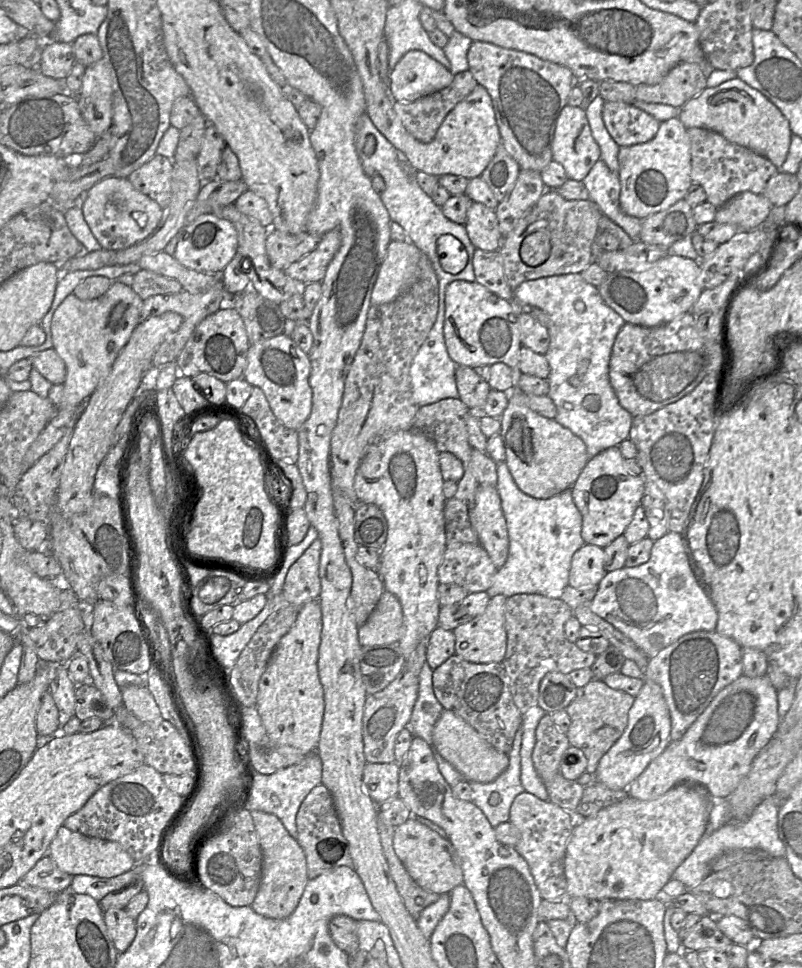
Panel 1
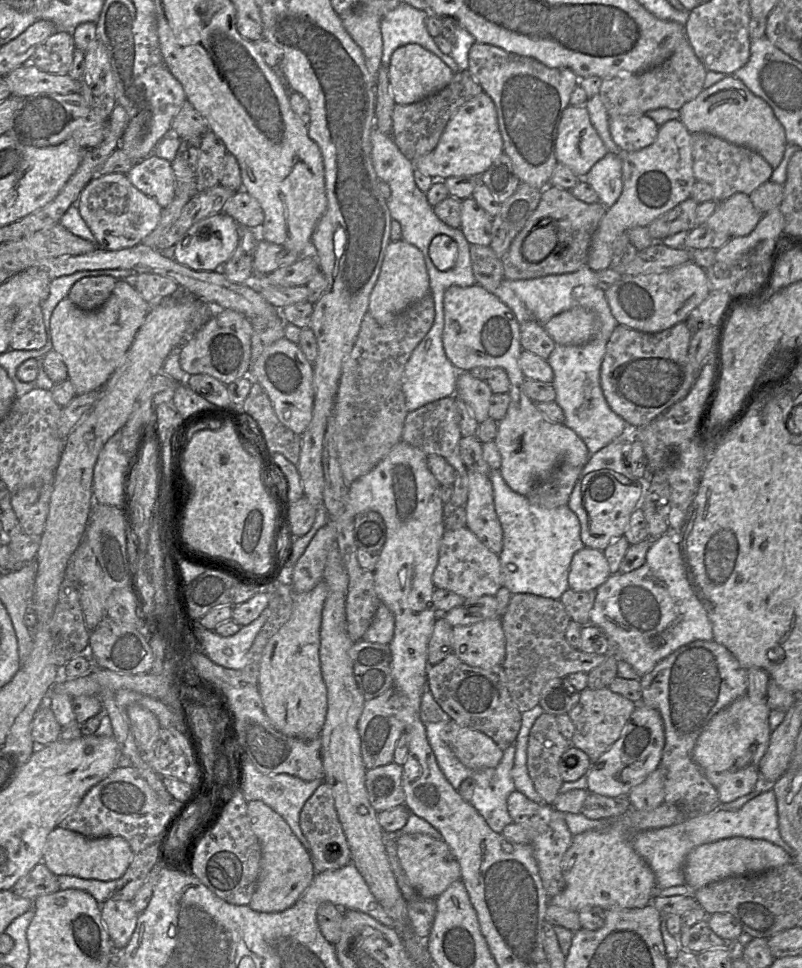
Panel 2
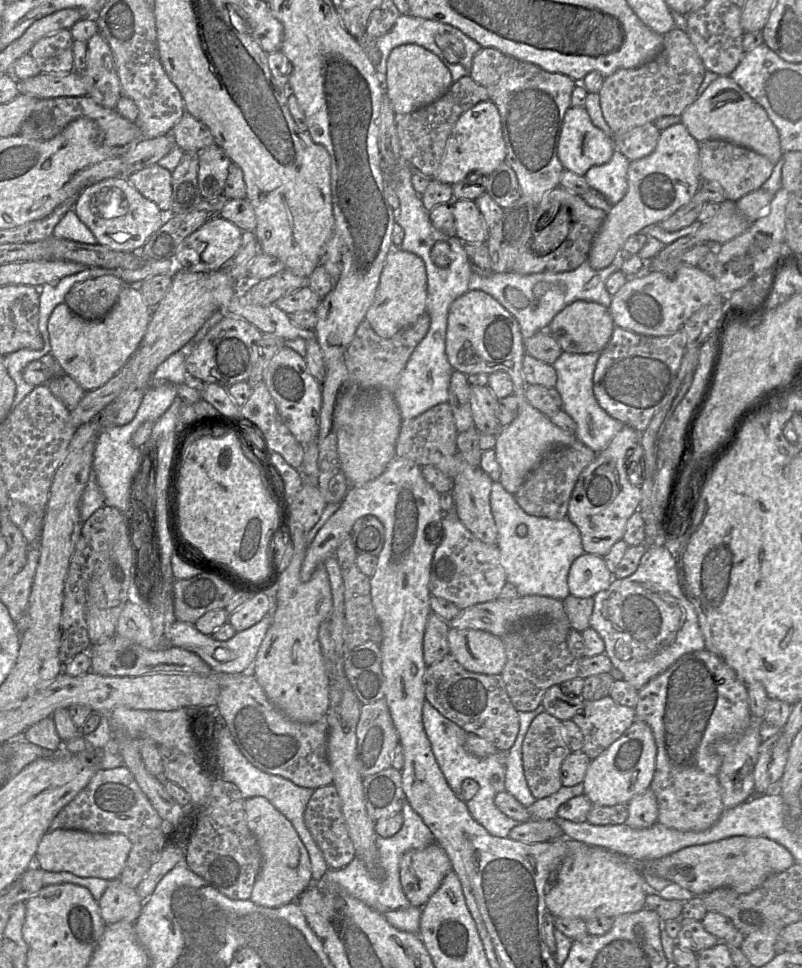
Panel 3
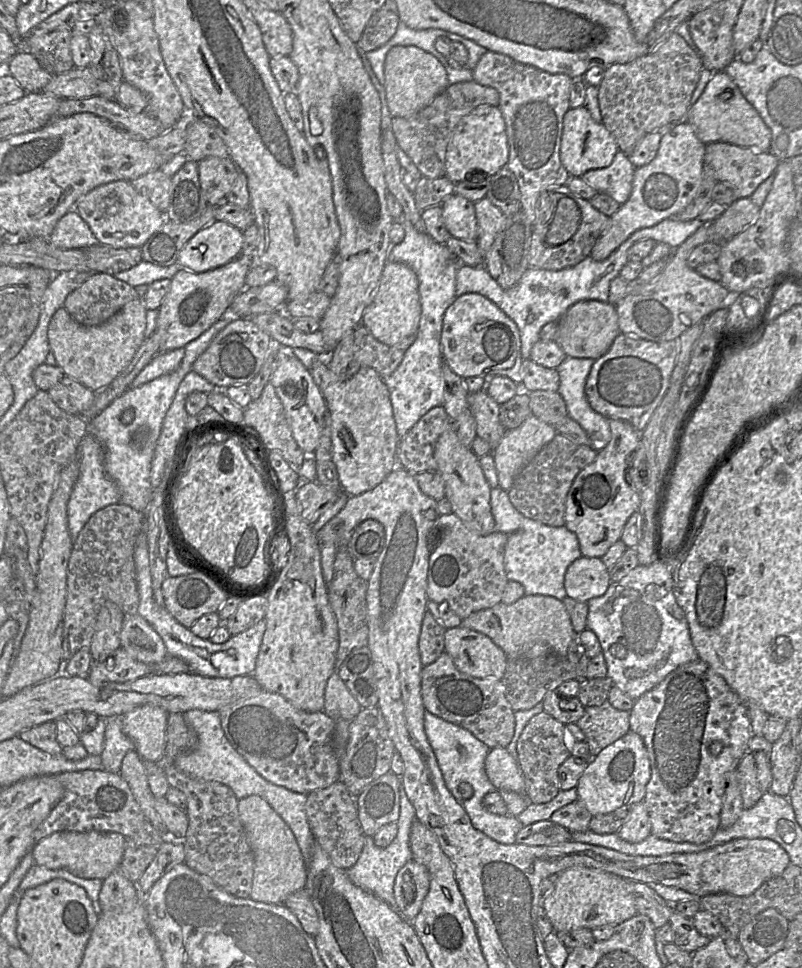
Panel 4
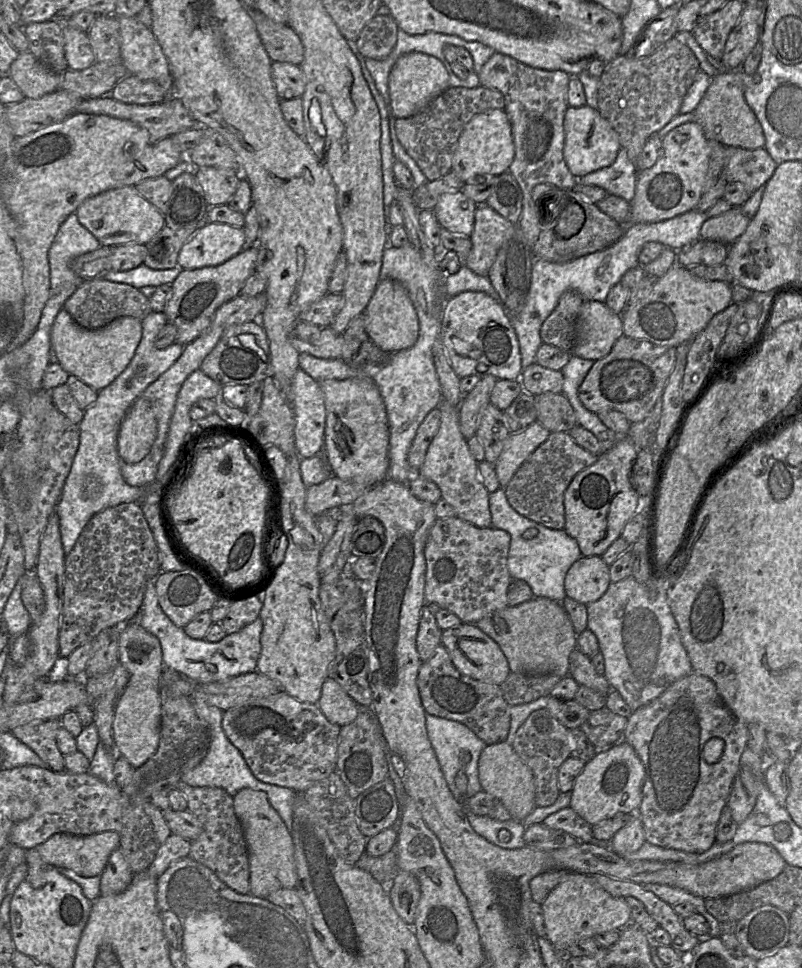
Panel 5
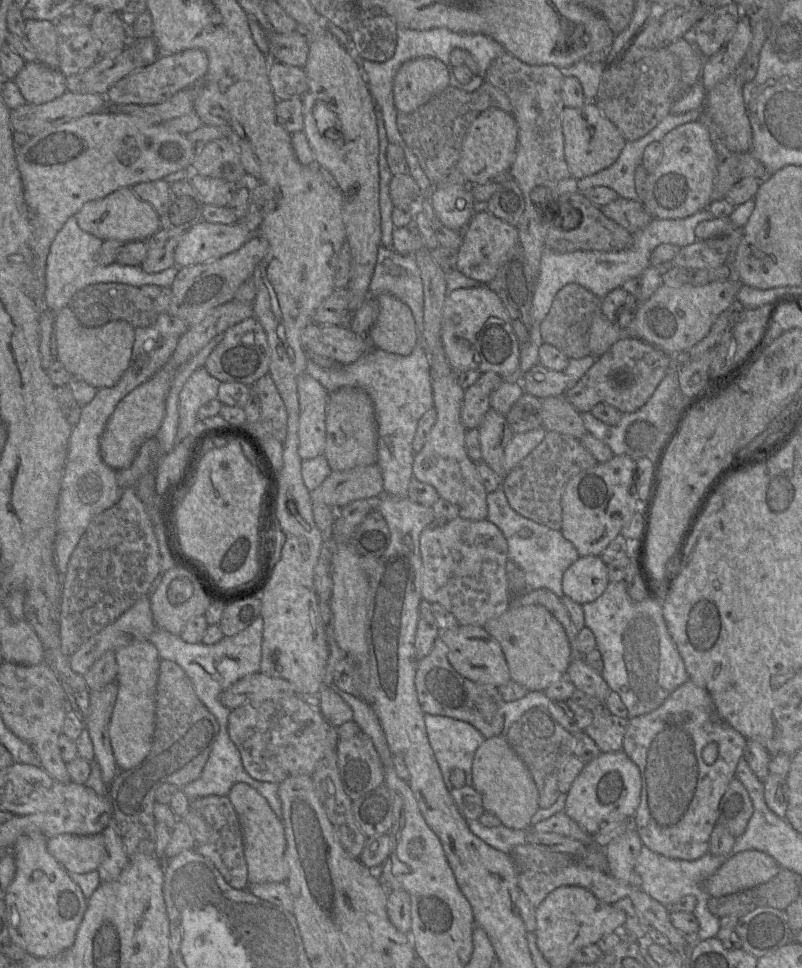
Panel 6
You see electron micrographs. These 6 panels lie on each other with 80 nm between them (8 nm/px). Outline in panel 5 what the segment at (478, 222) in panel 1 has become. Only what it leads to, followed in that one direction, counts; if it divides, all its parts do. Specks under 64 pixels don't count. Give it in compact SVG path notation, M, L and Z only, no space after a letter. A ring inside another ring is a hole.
M462 191L442 194L433 212L439 225L458 235L470 237L478 205Z

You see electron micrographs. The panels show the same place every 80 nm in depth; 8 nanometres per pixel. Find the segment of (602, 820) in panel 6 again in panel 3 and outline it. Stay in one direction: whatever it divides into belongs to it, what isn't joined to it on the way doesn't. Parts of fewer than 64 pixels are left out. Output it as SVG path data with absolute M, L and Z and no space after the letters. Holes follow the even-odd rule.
M636 719L621 737L590 762L582 782L583 794L594 805L628 804L632 798L649 789L655 772L656 753L651 728Z

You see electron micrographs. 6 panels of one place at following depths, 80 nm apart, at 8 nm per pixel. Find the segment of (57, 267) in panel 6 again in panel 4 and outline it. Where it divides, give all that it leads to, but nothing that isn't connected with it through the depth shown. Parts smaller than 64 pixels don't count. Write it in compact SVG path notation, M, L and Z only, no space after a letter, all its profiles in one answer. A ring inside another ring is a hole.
M74 209L60 218L49 240L55 247L66 250L84 250L99 244L87 223ZM142 260L134 267L113 276L135 288L139 298L144 299L148 285L161 279L172 279L181 269L178 263L163 267Z

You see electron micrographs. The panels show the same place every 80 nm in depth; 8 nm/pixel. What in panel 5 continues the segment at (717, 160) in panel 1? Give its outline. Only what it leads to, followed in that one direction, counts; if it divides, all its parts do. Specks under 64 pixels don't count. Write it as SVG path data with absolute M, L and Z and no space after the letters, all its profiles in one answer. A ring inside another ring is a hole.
M725 147L725 176L728 182L742 183L750 193L765 185L778 166L764 148Z

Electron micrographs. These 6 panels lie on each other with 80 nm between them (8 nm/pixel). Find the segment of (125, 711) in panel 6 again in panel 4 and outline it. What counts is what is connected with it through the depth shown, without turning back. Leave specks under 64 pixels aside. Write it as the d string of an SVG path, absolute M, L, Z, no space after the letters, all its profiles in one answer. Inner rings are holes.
M138 613L124 615L120 645L133 658L147 664L159 663L167 655L161 637ZM143 705L122 716L122 731L134 744L134 749L144 762L157 762L162 758L166 741L169 713L155 705Z

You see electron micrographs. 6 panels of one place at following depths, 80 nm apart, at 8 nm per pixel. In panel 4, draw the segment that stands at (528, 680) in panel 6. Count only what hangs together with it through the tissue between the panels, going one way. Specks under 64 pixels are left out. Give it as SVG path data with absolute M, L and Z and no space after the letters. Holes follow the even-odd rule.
M524 595L515 603L506 605L502 602L494 607L472 613L462 619L461 625L489 637L506 654L508 659L535 658L546 654L554 654L567 658L568 648L578 634L573 629L570 616L562 600L545 595Z

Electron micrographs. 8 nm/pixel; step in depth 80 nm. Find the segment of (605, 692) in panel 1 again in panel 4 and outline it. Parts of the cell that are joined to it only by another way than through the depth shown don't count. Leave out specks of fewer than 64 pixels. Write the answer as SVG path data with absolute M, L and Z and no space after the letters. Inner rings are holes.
M606 701L600 706L586 707L584 715L576 722L576 725L586 736L592 757L596 757L605 747L630 731L629 719L630 712L618 710Z

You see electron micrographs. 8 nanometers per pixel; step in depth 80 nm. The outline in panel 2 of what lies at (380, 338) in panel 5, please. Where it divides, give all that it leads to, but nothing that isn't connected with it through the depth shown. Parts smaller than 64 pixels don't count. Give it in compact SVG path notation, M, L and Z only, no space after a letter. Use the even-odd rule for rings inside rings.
M402 239L391 241L386 249L378 280L370 295L368 313L380 325L386 325L428 293L429 275L422 252Z

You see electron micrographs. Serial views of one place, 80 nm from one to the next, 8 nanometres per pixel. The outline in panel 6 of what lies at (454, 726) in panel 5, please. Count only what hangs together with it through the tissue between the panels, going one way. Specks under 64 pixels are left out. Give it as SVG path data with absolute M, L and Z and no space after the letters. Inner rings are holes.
M424 714L429 743L450 791L452 770L464 771L466 785L472 786L472 761L484 736L471 724L447 716Z

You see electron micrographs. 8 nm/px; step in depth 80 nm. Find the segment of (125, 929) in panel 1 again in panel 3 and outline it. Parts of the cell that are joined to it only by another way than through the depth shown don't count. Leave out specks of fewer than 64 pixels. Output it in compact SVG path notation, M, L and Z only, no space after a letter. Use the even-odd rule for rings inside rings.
M114 879L110 881L98 902L98 906L105 924L135 923L143 903L136 889L126 886L119 879Z

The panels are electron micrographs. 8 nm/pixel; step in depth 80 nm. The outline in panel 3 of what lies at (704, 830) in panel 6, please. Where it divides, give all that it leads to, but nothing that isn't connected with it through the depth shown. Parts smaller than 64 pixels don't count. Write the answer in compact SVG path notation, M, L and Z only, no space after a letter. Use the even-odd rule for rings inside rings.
M703 649L685 654L645 684L638 691L634 709L636 719L651 728L657 748L655 772L649 786L657 799L657 822L680 831L700 832L710 828L723 812L718 778L722 760L714 753L714 744L740 736L751 725L747 685L721 657Z

